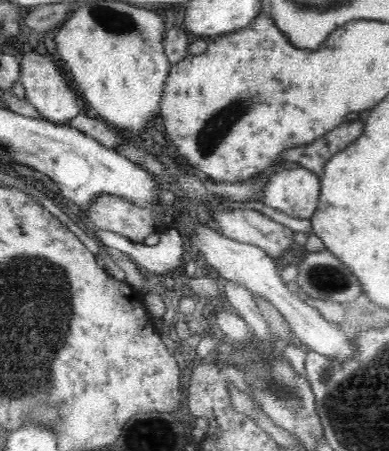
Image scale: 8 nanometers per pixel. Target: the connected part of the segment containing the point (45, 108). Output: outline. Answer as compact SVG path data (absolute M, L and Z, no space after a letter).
M36 52L24 54L21 60L19 80L25 88L25 99L46 120L57 124L64 124L64 122L80 114L80 106L78 106L74 93L68 87L66 80L64 80L56 65L48 57L40 56Z

